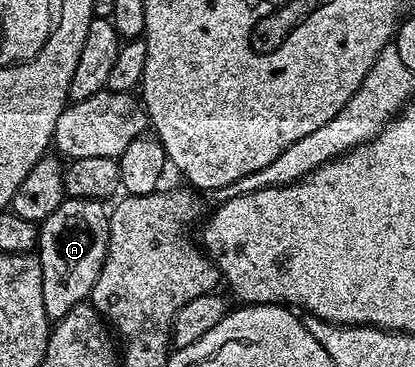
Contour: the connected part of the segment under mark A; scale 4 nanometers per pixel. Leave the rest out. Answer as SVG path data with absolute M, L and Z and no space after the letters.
M65 197L64 203L38 226L38 257L42 268L42 304L49 320L59 320L79 302L88 302L98 280L98 272L106 260L110 240L109 211L105 203L95 198Z

